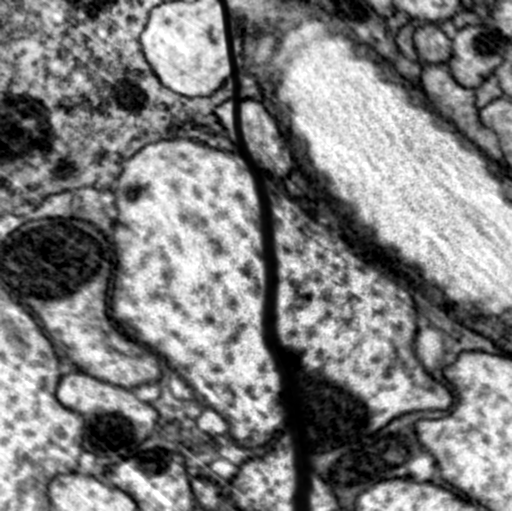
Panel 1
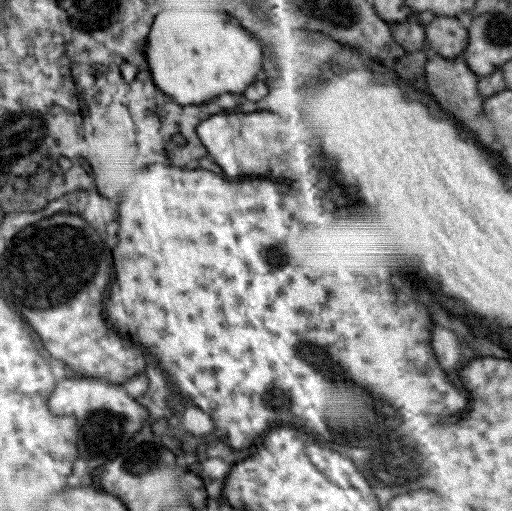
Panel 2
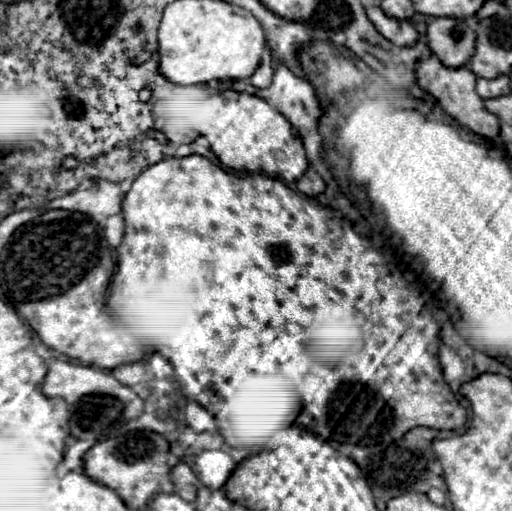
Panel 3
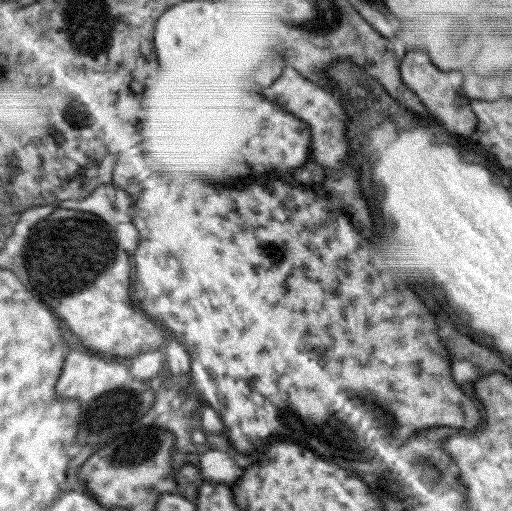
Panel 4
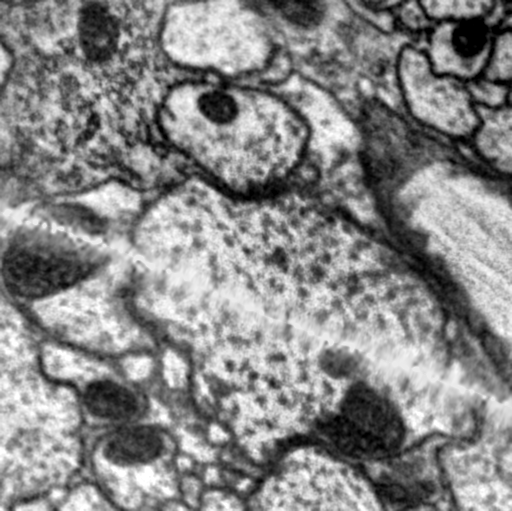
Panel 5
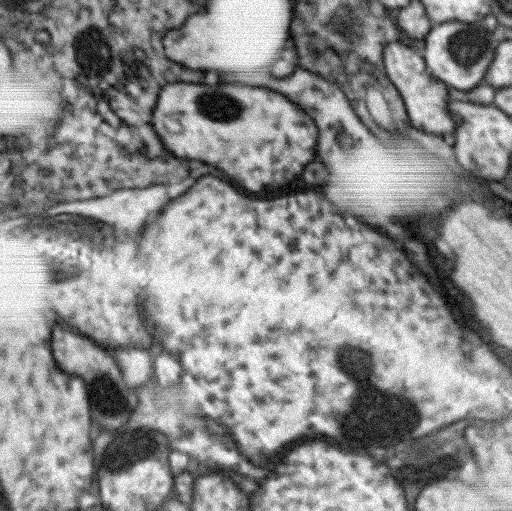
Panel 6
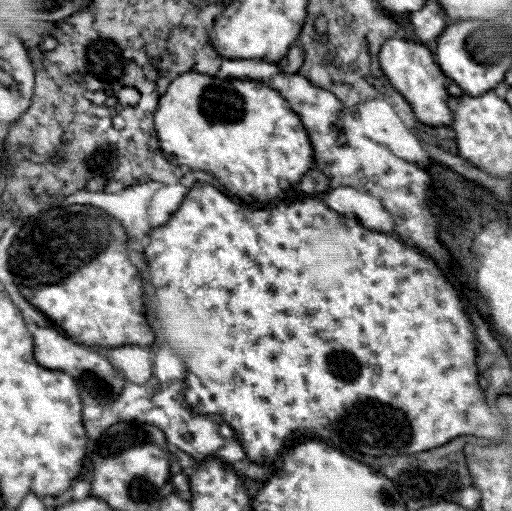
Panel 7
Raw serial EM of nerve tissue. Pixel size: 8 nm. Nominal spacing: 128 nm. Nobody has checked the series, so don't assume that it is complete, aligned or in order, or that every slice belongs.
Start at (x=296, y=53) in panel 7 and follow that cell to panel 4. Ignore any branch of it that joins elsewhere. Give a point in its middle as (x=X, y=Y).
(x=271, y=68)

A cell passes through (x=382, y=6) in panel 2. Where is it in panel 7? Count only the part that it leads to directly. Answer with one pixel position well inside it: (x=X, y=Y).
(x=429, y=23)

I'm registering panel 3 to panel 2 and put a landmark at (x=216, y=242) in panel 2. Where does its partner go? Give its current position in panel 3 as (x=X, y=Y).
(x=214, y=228)

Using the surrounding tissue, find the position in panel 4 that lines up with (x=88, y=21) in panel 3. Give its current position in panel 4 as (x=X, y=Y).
(x=81, y=18)

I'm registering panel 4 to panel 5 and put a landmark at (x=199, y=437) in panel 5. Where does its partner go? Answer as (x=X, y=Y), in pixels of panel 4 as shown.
(x=197, y=427)

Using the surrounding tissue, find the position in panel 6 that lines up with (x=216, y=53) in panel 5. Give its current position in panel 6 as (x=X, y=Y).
(x=211, y=61)

